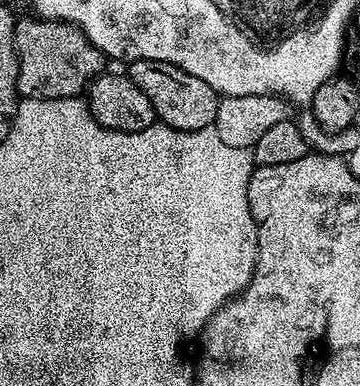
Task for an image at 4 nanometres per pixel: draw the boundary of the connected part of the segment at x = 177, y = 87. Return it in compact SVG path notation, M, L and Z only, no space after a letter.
M137 59L130 67L130 79L153 103L158 122L178 131L200 131L214 124L221 96L209 85L205 85L201 77L193 77L193 73L185 73L185 69L165 61Z

